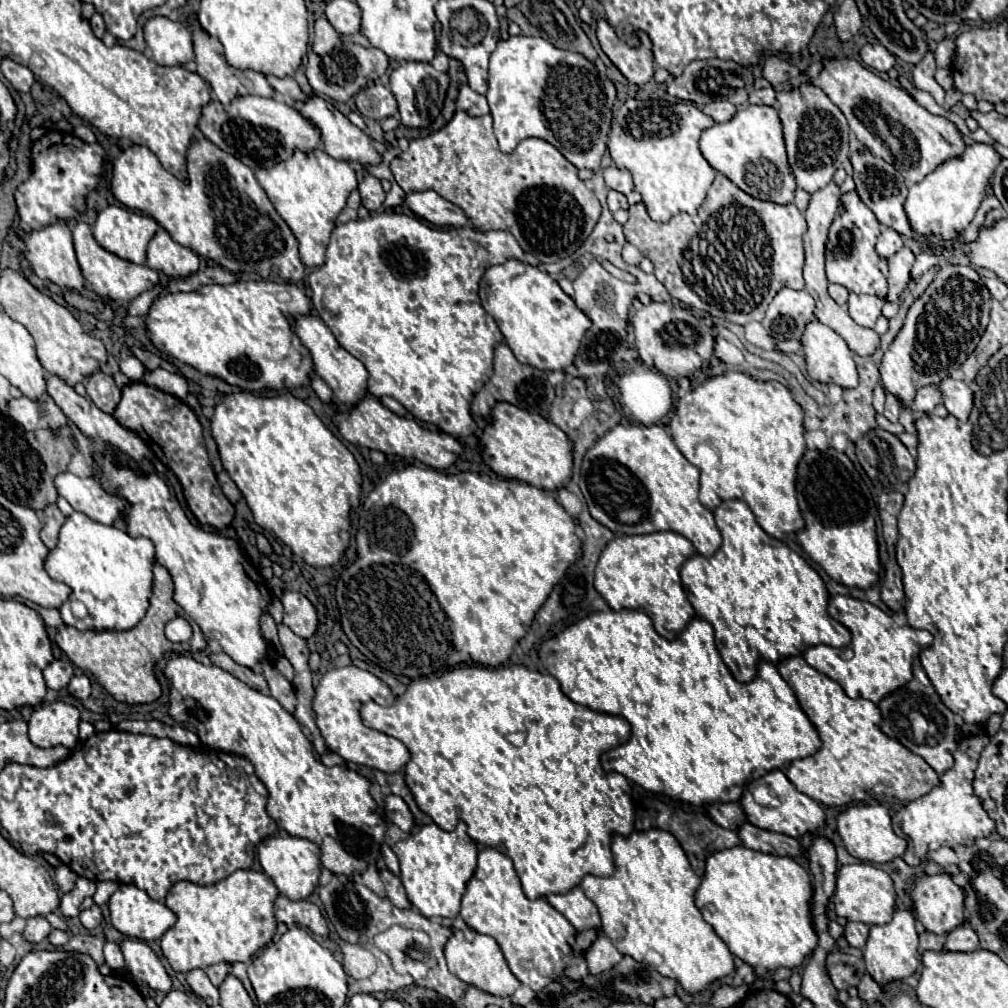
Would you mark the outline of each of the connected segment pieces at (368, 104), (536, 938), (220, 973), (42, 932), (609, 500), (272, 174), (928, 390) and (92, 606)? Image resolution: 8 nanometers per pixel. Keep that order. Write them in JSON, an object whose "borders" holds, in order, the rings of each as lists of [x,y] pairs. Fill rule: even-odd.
{"borders":[[[[383,85],[365,87],[357,95],[355,105],[357,105],[357,109],[359,109],[359,113],[363,117],[375,119],[375,121],[381,121],[381,119],[387,119],[387,117],[395,117],[399,113],[395,95]]],[[[493,847],[479,851],[477,869],[461,901],[461,917],[471,929],[491,935],[499,943],[511,973],[533,991],[541,991],[559,975],[581,981],[589,974],[585,957],[575,955],[571,949],[577,933],[575,927],[545,899],[527,899],[511,857]]],[[[215,963],[215,965],[209,965],[209,967],[205,969],[205,973],[209,975],[211,983],[219,985],[219,983],[225,979],[225,975],[229,973],[229,965],[227,965],[227,963]]],[[[37,915],[37,917],[29,917],[27,919],[27,927],[23,931],[23,937],[27,941],[31,941],[31,943],[41,943],[49,935],[49,931],[51,931],[49,921],[45,917]]],[[[615,425],[585,453],[581,467],[583,495],[589,513],[595,521],[609,527],[615,535],[641,535],[651,531],[675,531],[689,539],[699,555],[711,557],[721,543],[719,529],[715,527],[711,509],[703,507],[697,499],[699,493],[699,469],[691,465],[675,447],[673,439],[659,425]]],[[[297,149],[291,155],[291,159],[279,161],[269,169],[259,169],[255,175],[277,213],[283,217],[283,221],[291,227],[293,235],[297,237],[301,261],[307,267],[323,265],[329,235],[335,227],[335,217],[345,207],[347,195],[357,187],[355,171],[351,169],[351,165],[347,161],[329,157],[321,149]]],[[[931,385],[931,387],[923,387],[917,391],[915,395],[915,409],[917,411],[925,411],[925,413],[931,413],[937,405],[943,403],[943,397],[941,397],[941,391],[939,387]]],[[[73,513],[65,517],[59,529],[57,545],[45,557],[45,571],[55,581],[63,581],[71,587],[71,597],[85,603],[89,615],[85,619],[75,619],[65,601],[59,611],[65,625],[75,629],[95,629],[95,631],[125,631],[135,627],[147,607],[151,595],[151,567],[153,567],[153,543],[145,537],[129,537],[123,529],[115,525],[103,525],[89,519],[83,513]]]]}

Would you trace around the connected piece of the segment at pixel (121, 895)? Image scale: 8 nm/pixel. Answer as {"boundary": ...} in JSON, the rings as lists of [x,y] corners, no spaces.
{"boundary":[[[121,885],[109,899],[111,923],[127,937],[143,941],[161,939],[161,935],[175,925],[175,913],[163,903],[153,901],[135,885]]]}

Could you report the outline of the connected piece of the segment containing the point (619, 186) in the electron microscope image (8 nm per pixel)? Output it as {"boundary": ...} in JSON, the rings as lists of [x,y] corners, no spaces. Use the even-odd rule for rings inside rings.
{"boundary":[[[615,165],[605,169],[605,183],[609,189],[613,191],[619,191],[623,195],[629,195],[633,191],[633,181],[631,181],[631,175],[627,171],[621,171],[617,169]]]}

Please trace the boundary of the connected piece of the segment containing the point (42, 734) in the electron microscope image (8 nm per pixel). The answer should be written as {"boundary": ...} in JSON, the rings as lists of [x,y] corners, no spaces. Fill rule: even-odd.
{"boundary":[[[61,701],[41,705],[29,719],[29,739],[37,747],[63,745],[67,749],[73,749],[79,737],[79,723],[81,715],[73,705]]]}

